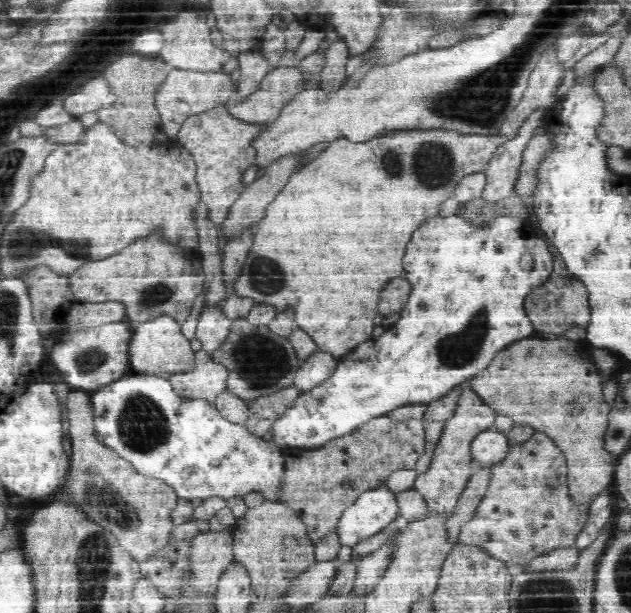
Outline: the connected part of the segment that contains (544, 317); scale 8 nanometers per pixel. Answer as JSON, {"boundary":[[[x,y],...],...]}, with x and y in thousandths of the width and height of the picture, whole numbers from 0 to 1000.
{"boundary":[[[875,447],[859,465],[848,468],[832,485],[830,507],[849,546],[884,548],[899,537],[918,533],[930,537],[933,525],[933,491],[930,471],[916,455],[891,454]]]}

